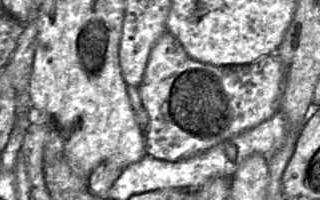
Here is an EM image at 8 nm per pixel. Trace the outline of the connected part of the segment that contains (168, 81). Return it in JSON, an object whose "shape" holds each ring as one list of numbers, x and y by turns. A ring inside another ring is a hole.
{"shape":[[166,31,153,45,139,92,149,116,146,153,175,162,228,141,280,111,285,68,276,54,237,66,215,66,192,59]]}

